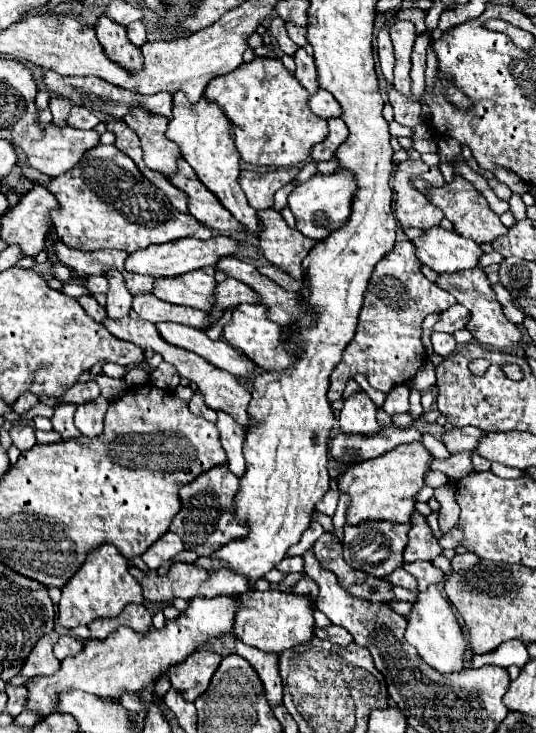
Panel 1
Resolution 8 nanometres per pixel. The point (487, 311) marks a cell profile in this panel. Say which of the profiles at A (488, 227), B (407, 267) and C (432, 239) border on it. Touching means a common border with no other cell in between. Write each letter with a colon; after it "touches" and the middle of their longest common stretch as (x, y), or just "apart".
A: apart
B: touches (447, 290)
C: touches (459, 270)

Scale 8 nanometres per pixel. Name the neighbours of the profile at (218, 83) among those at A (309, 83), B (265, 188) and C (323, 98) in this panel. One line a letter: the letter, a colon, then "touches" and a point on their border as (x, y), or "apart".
A: touches (301, 84)
B: touches (284, 166)
C: touches (312, 110)

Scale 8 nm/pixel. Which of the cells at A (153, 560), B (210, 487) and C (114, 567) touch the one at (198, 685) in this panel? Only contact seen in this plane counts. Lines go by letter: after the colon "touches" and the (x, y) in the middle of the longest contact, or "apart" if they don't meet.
A: apart
B: apart
C: apart

